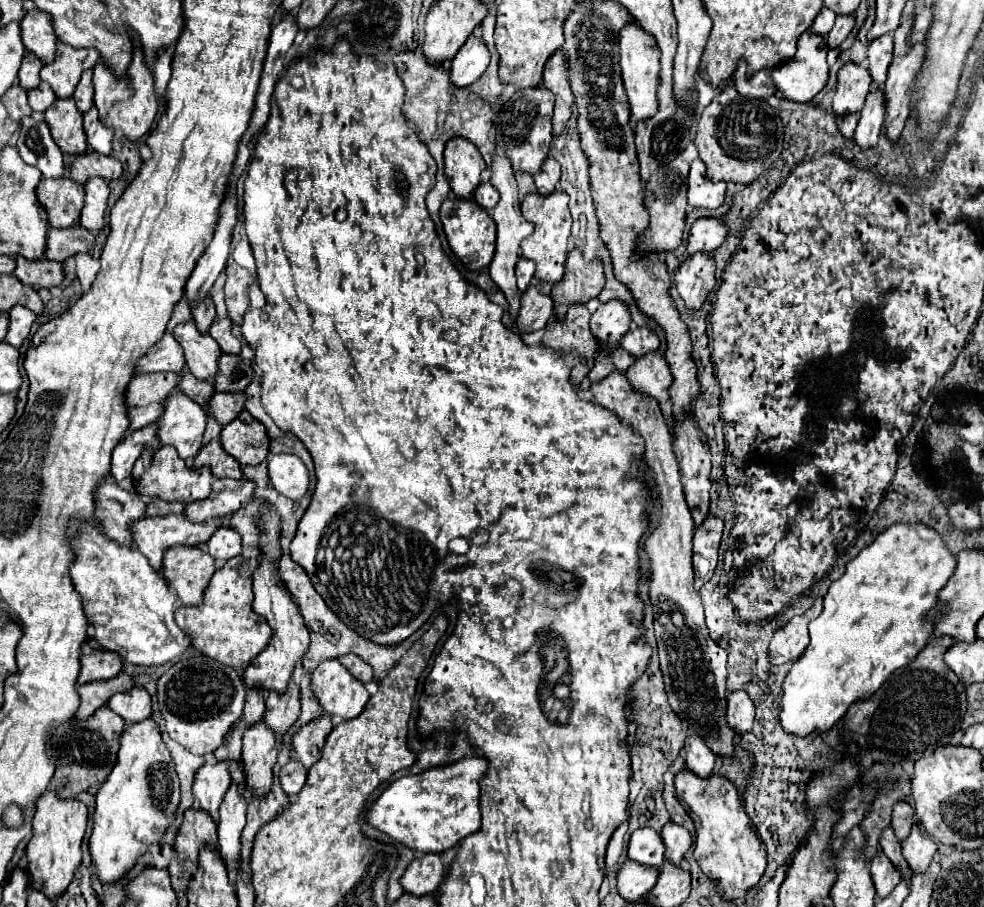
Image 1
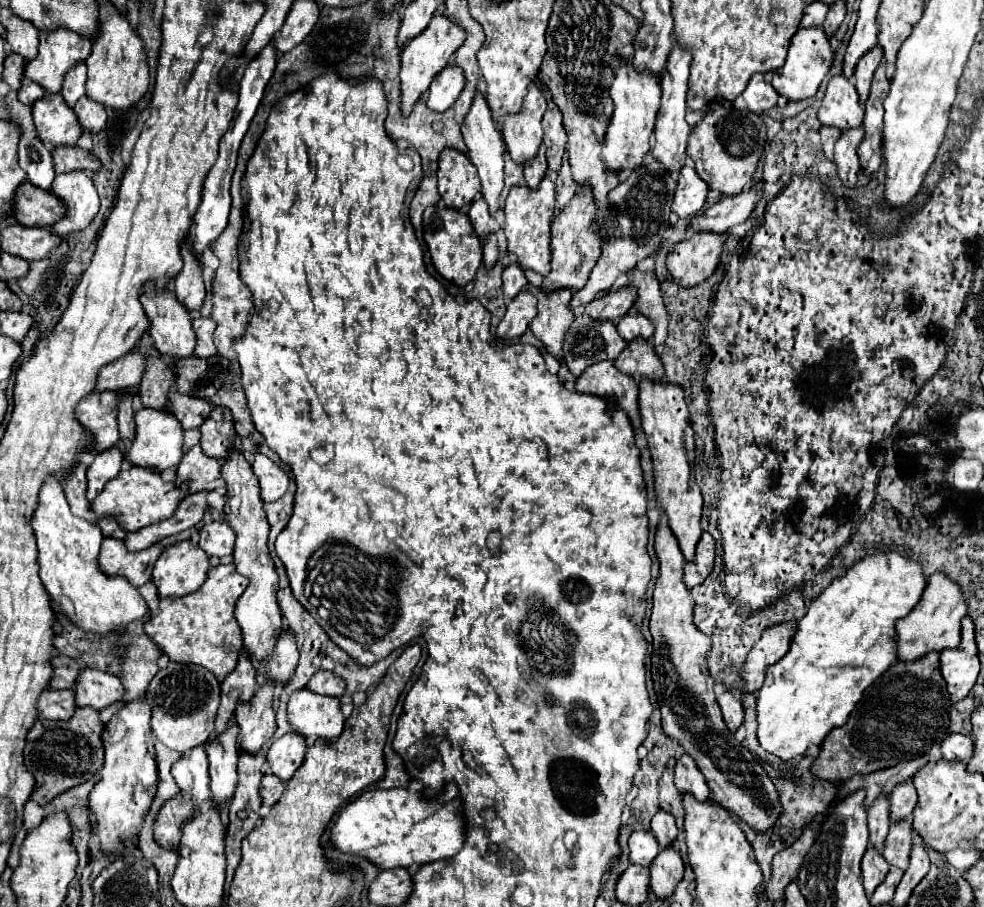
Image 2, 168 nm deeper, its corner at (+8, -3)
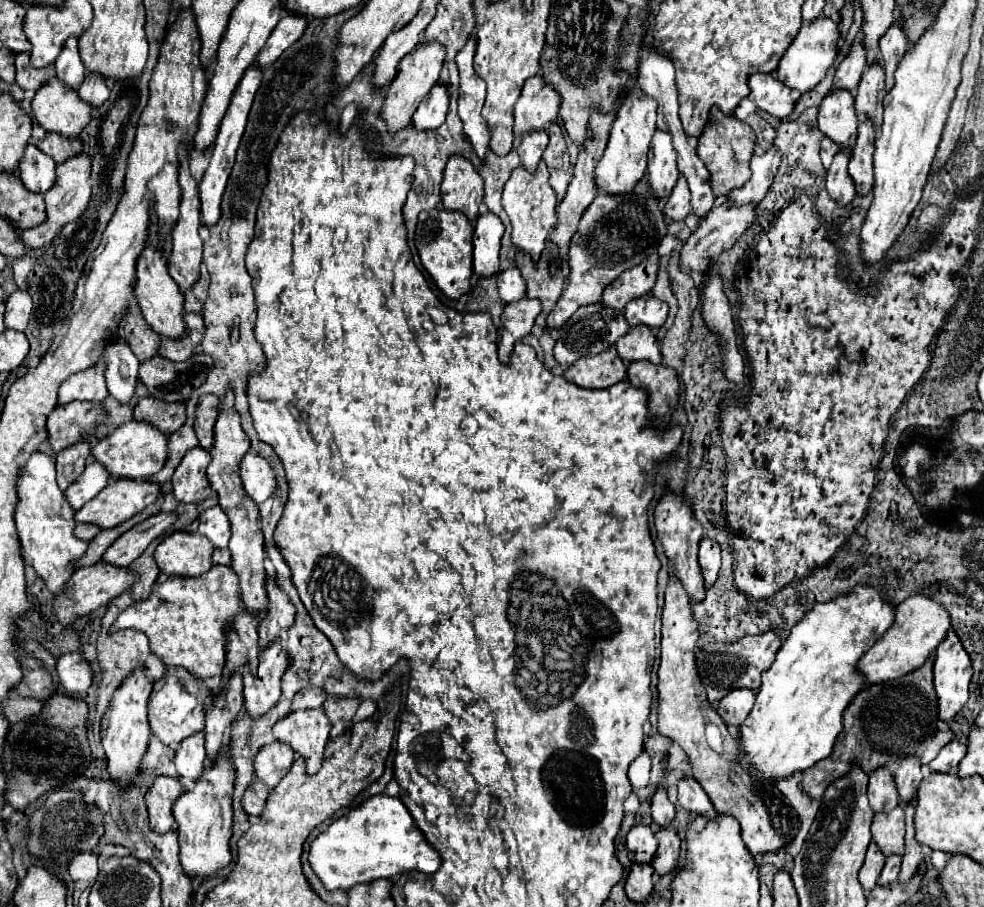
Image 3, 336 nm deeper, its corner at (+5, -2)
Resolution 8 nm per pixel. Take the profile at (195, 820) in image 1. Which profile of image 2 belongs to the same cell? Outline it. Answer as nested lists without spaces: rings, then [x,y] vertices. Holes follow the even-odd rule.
[[[175,795],[171,799],[167,799],[161,809],[159,815],[155,817],[155,839],[161,847],[167,849],[177,849],[179,839],[181,839],[181,825],[187,821],[187,817],[193,815],[193,801],[189,795]]]

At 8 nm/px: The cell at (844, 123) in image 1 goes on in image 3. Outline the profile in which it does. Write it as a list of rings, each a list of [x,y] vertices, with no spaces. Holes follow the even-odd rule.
[[[824,138],[822,140],[822,150],[820,150],[820,156],[822,156],[822,164],[824,164],[824,168],[828,168],[830,164],[832,164],[832,158],[834,158],[834,154],[838,152],[838,144],[834,144],[834,140],[828,140],[828,138]]]

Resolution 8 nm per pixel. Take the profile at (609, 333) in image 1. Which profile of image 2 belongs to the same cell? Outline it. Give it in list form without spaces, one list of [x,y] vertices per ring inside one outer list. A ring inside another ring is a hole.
[[[623,285],[619,289],[611,289],[603,297],[593,299],[585,307],[585,311],[595,319],[617,319],[633,307],[635,299],[637,299],[637,291],[629,285]]]

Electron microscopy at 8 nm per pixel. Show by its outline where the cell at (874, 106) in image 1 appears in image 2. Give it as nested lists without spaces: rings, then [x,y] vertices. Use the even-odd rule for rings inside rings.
[[[857,127],[851,131],[843,131],[839,141],[835,143],[833,163],[837,165],[837,175],[843,187],[853,187],[857,183],[859,157],[855,155],[855,145],[859,145],[859,139],[863,139],[863,131],[859,131]]]

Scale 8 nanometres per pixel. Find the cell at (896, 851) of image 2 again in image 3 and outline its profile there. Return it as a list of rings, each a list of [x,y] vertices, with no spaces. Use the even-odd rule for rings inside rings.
[[[896,806],[890,814],[876,814],[872,822],[872,840],[880,846],[884,856],[902,854],[904,850],[904,808]]]

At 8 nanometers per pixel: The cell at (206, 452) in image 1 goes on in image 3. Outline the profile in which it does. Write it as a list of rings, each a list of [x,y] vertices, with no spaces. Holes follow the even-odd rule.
[[[200,446],[186,452],[180,466],[172,476],[174,496],[180,502],[200,502],[204,498],[214,496],[210,482],[206,478],[206,468],[210,464],[210,452]]]

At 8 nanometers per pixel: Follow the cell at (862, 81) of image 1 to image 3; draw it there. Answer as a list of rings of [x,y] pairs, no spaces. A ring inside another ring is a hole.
[[[832,90],[818,108],[818,128],[840,146],[854,146],[858,118],[854,96],[846,90]]]

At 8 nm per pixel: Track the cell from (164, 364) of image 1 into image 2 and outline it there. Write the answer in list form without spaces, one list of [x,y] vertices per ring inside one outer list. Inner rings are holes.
[[[133,351],[123,355],[123,359],[101,367],[97,373],[95,391],[123,391],[139,385],[145,371],[145,361],[145,355]]]

